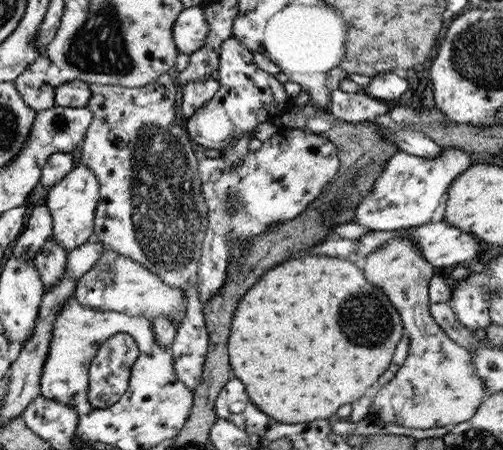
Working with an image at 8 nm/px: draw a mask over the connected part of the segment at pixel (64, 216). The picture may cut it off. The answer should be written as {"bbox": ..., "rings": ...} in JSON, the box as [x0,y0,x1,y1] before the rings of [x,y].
{"bbox":[45,159,99,251],"rings":[[[76,159],[75,166],[64,179],[60,179],[48,191],[45,205],[52,215],[53,232],[51,239],[58,241],[66,251],[71,251],[93,237],[94,219],[99,202],[99,183],[92,169],[88,169],[82,161]]]}

